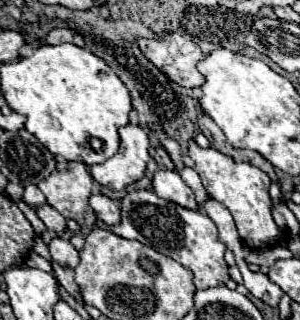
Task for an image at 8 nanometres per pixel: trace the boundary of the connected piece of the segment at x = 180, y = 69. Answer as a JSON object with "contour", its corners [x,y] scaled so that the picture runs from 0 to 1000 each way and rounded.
{"contour":[[[560,103],[540,122],[460,122],[473,166],[580,259],[607,272],[673,272],[687,253],[660,222],[660,191],[680,178],[667,147],[600,103]]]}

